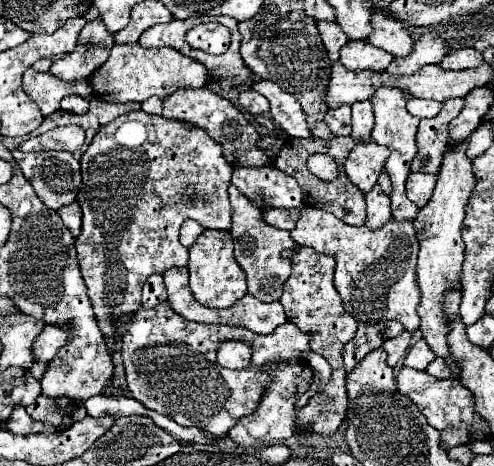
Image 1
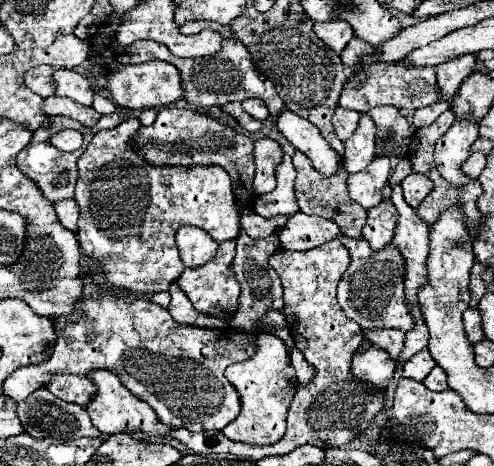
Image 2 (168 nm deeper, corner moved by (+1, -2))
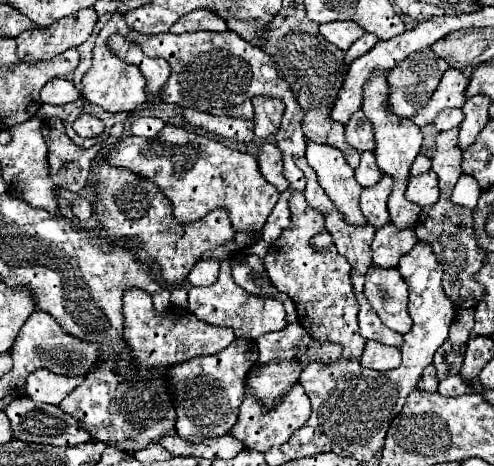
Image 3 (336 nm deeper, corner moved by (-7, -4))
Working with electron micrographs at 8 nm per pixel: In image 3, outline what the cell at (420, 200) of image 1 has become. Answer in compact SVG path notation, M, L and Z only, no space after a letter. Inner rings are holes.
M428 171L424 175L412 177L408 183L408 191L406 191L406 199L426 207L426 205L434 205L438 201L438 175L434 171Z

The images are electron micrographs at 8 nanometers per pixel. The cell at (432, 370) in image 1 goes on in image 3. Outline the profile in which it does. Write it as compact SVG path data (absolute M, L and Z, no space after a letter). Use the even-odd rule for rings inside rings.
M452 375L450 379L440 381L440 387L438 387L438 393L444 397L458 397L468 391L470 391L470 387L460 379L460 375Z

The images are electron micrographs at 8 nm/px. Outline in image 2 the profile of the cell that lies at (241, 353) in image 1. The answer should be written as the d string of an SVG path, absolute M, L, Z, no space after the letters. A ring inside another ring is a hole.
M260 333L256 357L230 365L226 369L226 379L238 389L242 397L242 413L226 429L222 429L222 433L232 441L248 445L272 445L280 441L286 431L288 407L298 389L296 373L288 361L288 349L284 341L272 337L272 333Z

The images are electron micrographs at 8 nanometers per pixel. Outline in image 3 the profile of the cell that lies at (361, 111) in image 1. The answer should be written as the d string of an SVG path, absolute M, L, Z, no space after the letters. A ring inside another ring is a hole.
M364 151L362 153L362 159L360 159L360 167L356 169L356 181L362 185L362 187L372 187L380 181L382 173L376 165L376 159L374 159L374 153L370 151Z

